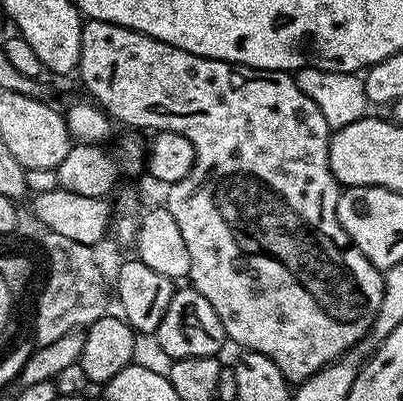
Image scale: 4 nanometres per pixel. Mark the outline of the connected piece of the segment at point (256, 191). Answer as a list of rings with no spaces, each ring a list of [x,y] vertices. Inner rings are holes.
[[[87,20],[82,27],[80,63],[76,73],[77,76],[82,76],[87,91],[91,93],[87,94],[115,122],[123,121],[124,124],[131,125],[134,128],[131,130],[134,131],[150,129],[149,131],[159,133],[179,133],[194,145],[196,159],[192,171],[165,190],[164,207],[172,215],[172,219],[176,219],[177,225],[180,226],[180,236],[188,247],[189,284],[196,291],[200,291],[200,295],[204,295],[208,303],[212,303],[216,315],[220,315],[220,323],[224,323],[227,338],[231,342],[235,341],[239,345],[237,347],[239,350],[251,349],[260,351],[260,355],[268,355],[268,359],[272,359],[272,363],[280,367],[287,381],[301,383],[316,375],[325,365],[331,365],[337,357],[343,357],[359,341],[367,340],[372,323],[378,318],[384,295],[383,274],[352,243],[344,227],[340,227],[336,215],[340,186],[332,175],[332,167],[328,163],[332,130],[328,119],[324,119],[320,107],[316,107],[316,103],[312,103],[312,99],[308,99],[308,95],[304,95],[304,91],[296,87],[289,72],[281,69],[253,69],[247,65],[234,65],[230,61],[217,61],[192,55],[188,51],[180,51],[180,47],[172,47],[140,31],[132,31],[128,27],[120,27],[107,21]]]

